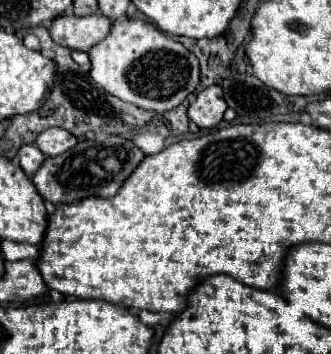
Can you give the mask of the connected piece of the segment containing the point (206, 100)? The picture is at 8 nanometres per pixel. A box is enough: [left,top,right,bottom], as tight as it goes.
[188,85,228,129]

